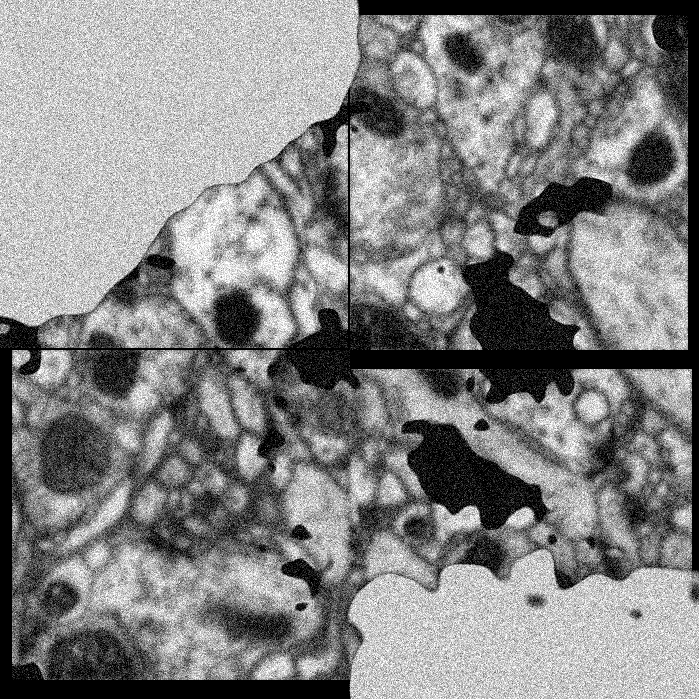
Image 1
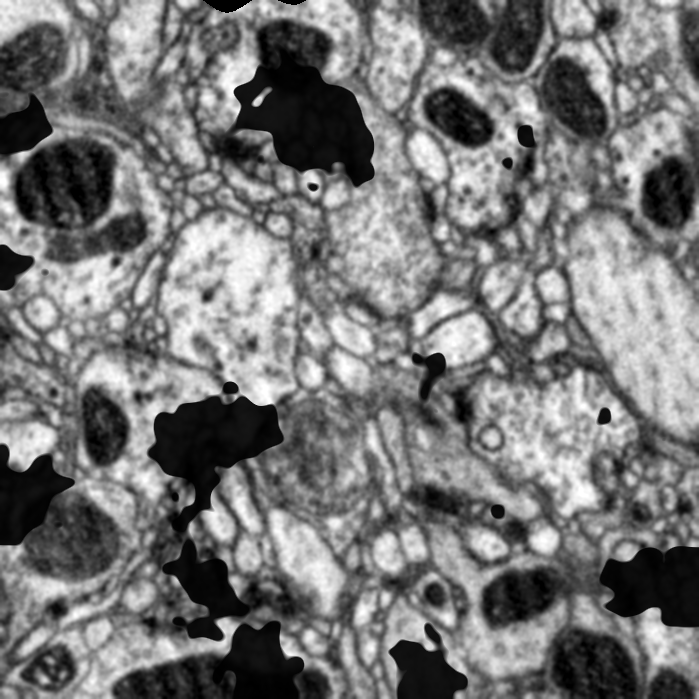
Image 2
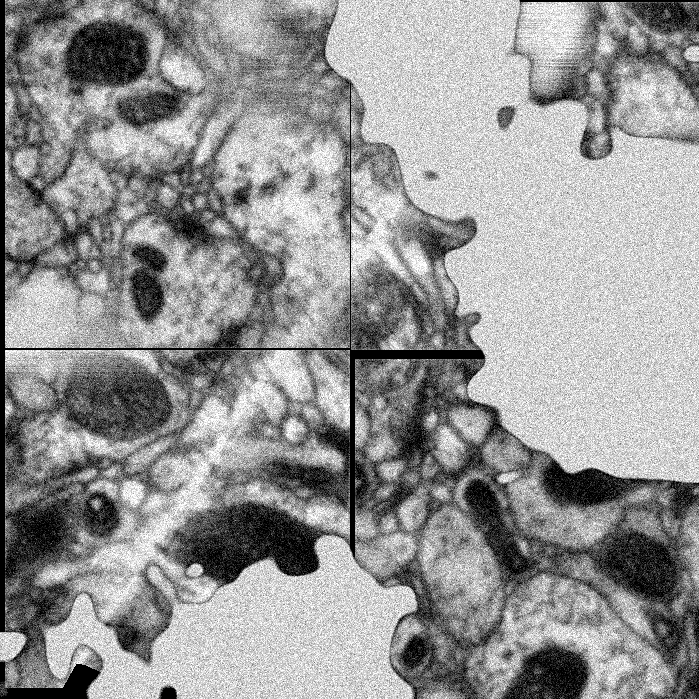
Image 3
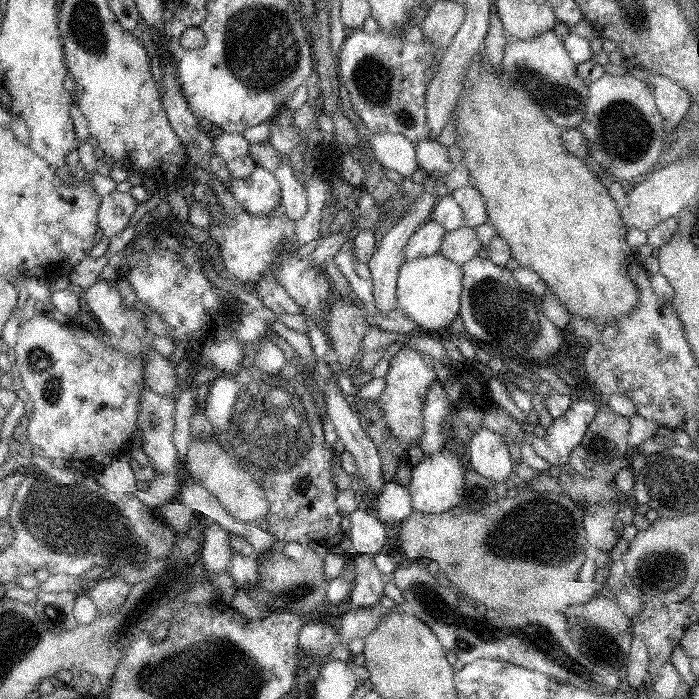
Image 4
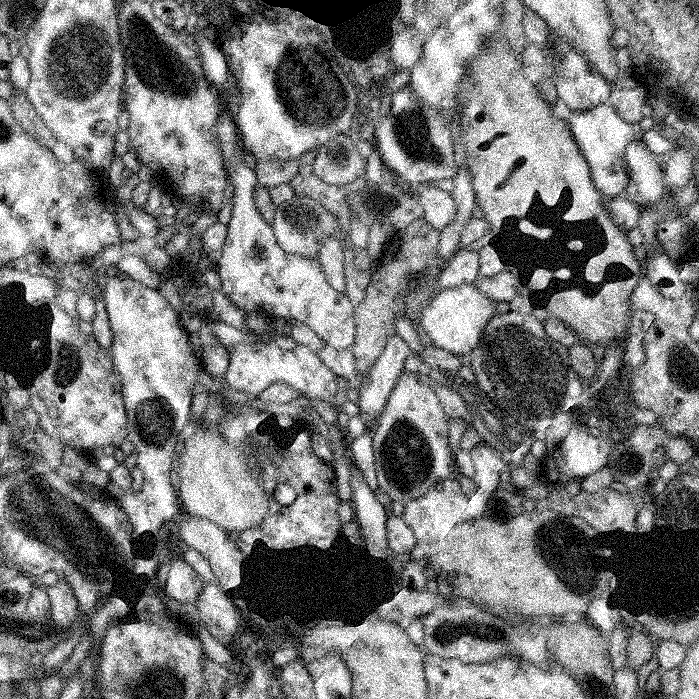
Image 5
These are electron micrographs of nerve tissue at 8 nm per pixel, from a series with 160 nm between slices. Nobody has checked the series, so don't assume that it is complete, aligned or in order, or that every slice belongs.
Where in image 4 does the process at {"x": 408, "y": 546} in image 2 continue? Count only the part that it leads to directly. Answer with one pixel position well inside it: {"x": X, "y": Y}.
{"x": 393, "y": 504}

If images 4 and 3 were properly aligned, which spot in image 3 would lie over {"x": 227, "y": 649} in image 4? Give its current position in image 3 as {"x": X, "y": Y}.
{"x": 283, "y": 528}

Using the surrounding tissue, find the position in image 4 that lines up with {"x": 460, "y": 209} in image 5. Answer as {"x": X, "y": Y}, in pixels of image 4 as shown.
{"x": 430, "y": 166}

